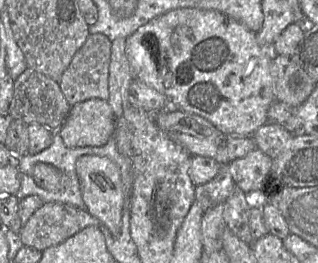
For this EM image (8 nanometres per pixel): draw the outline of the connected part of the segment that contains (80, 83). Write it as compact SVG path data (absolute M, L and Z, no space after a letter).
M89 34L85 43L74 54L59 81L59 87L70 106L92 98L108 101L111 47L112 42L104 34Z

